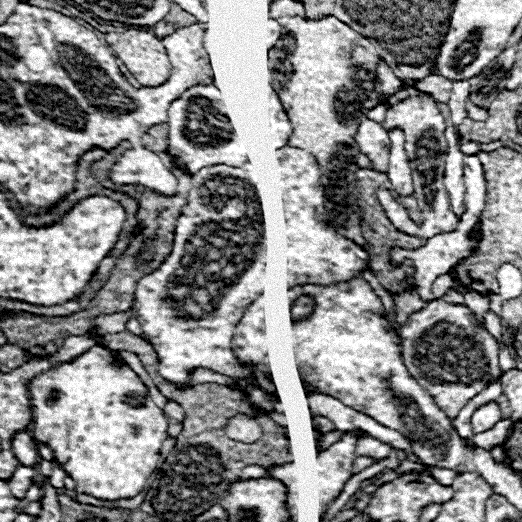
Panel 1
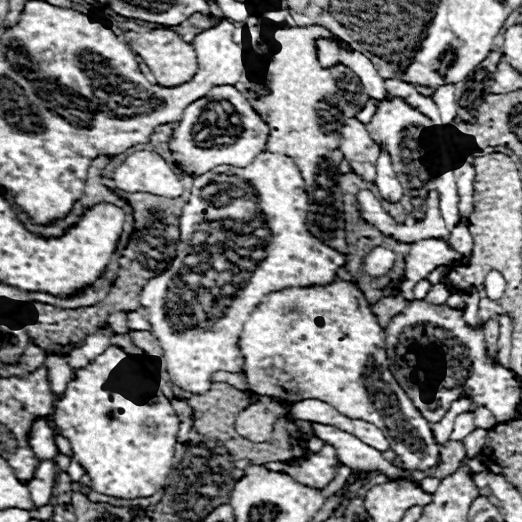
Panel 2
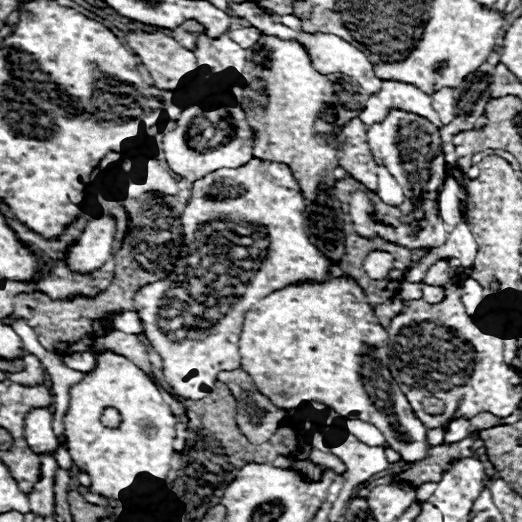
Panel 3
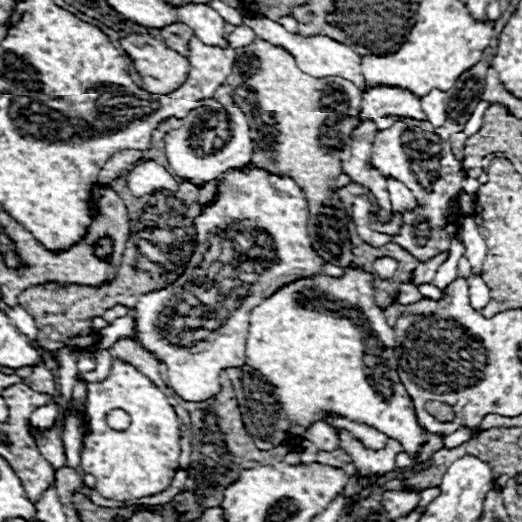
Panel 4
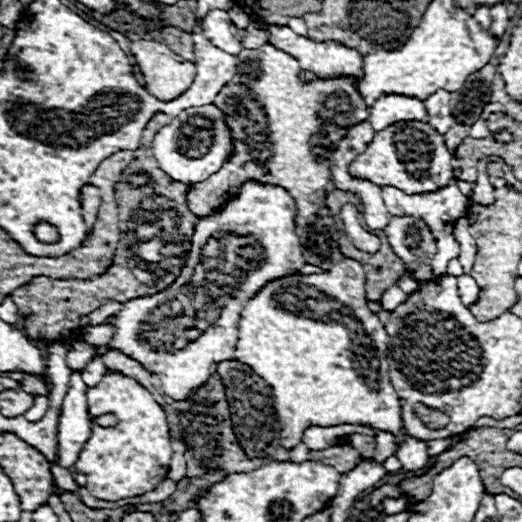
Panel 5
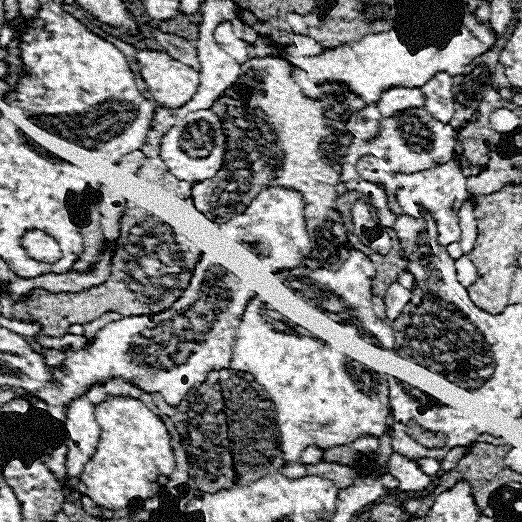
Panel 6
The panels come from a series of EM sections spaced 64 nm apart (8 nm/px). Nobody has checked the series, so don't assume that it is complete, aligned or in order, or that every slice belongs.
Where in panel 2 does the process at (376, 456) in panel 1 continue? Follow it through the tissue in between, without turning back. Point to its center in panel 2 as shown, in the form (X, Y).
(357, 455)

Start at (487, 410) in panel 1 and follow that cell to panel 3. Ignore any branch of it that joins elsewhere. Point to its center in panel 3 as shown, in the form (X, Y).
(461, 429)

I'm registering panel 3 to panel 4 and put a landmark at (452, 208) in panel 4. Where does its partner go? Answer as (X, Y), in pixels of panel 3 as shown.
(444, 208)

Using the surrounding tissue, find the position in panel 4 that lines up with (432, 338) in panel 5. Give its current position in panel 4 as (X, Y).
(440, 338)

